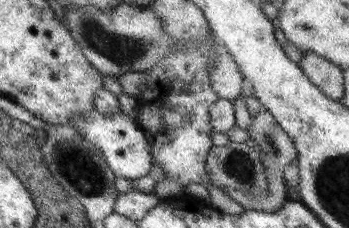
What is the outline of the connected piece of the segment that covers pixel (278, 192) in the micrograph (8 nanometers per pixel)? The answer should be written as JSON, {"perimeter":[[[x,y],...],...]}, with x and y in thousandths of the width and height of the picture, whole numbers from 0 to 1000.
{"perimeter":[[[762,478],[736,496],[722,518],[719,566],[711,570],[719,614],[731,618],[734,649],[742,658],[754,728],[759,728],[759,772],[765,772],[765,846],[754,855],[702,855],[702,846],[673,842],[668,877],[691,895],[705,921],[739,921],[754,930],[794,930],[825,868],[817,825],[811,750],[828,719],[854,702],[854,671],[834,601],[817,583],[817,566],[794,544],[785,509]]]}

